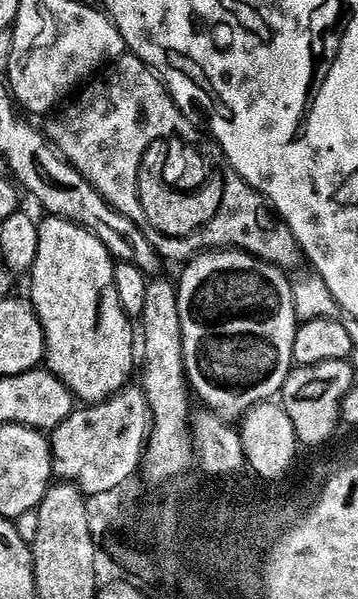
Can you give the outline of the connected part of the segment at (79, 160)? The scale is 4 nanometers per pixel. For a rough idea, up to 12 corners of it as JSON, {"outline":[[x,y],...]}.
{"outline":[[137,55],[101,70],[46,134],[141,227],[136,163],[176,127],[167,82]]}

